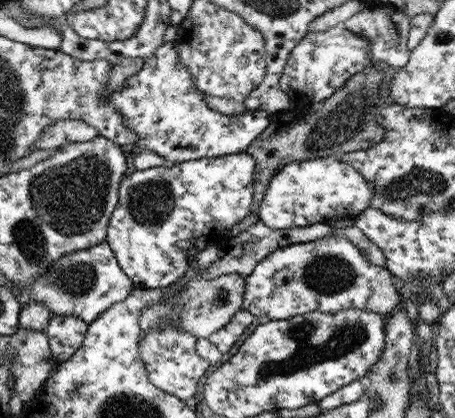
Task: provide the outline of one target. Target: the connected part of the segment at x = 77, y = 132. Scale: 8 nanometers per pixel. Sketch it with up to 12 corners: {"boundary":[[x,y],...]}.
{"boundary":[[60,120],[32,151],[93,141],[100,133],[83,121]]}

